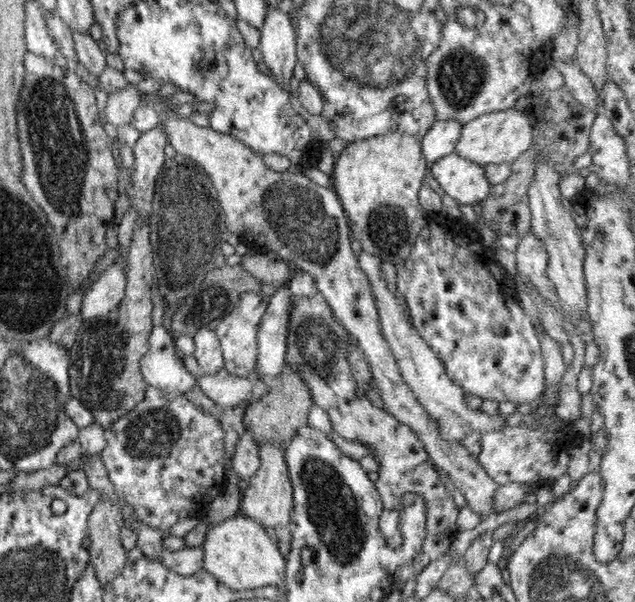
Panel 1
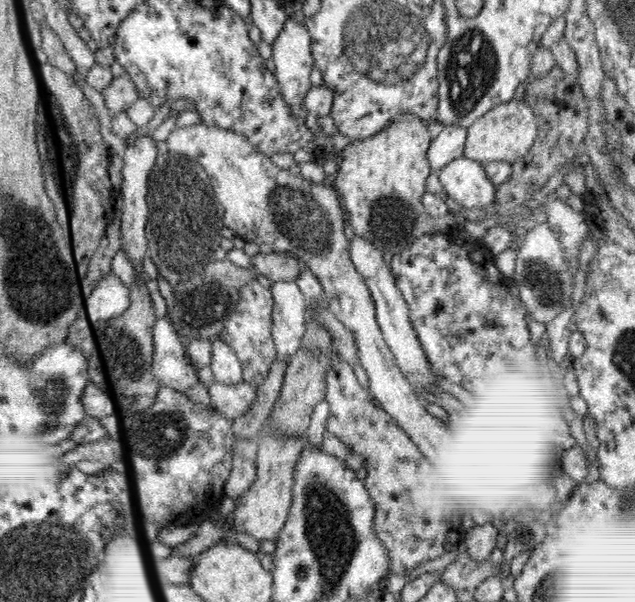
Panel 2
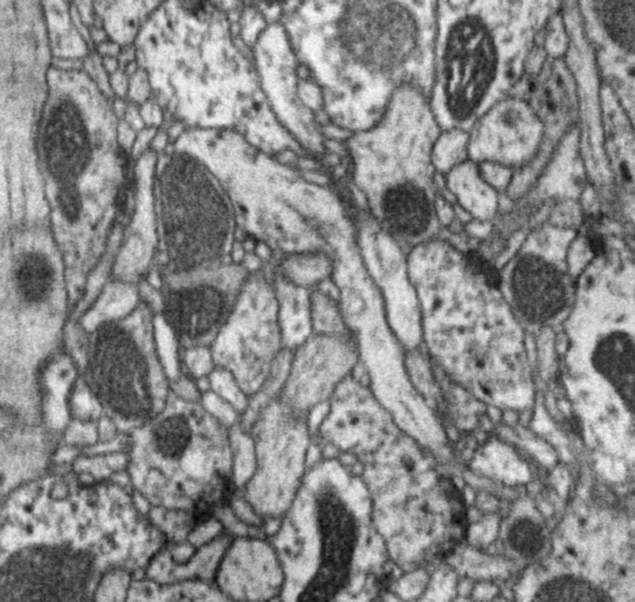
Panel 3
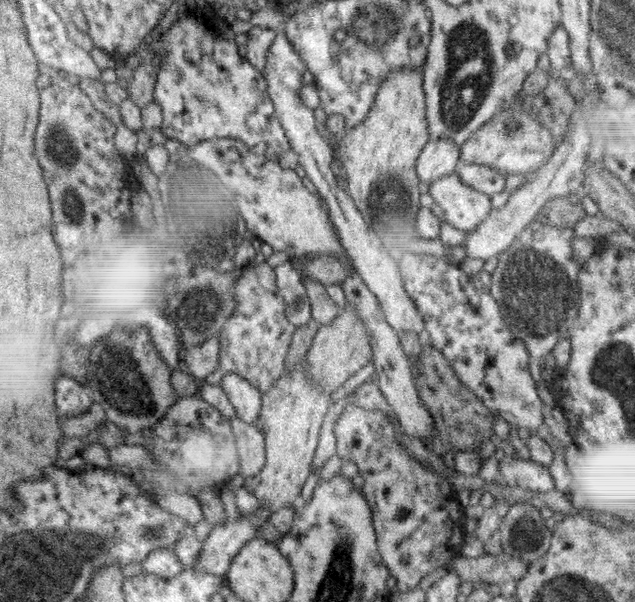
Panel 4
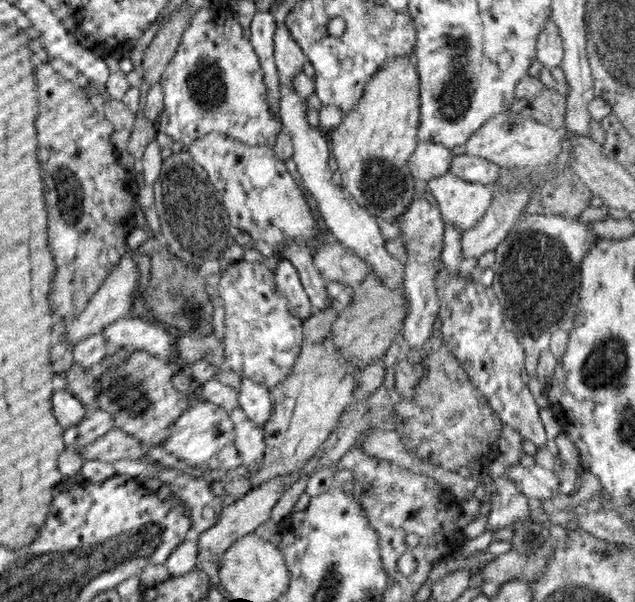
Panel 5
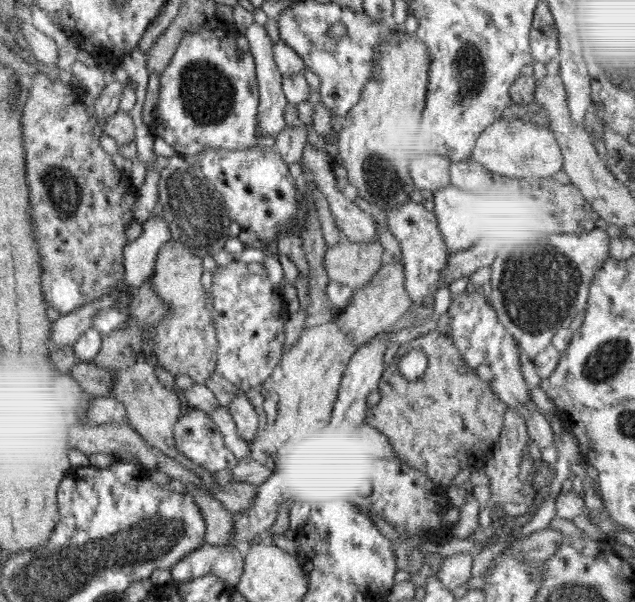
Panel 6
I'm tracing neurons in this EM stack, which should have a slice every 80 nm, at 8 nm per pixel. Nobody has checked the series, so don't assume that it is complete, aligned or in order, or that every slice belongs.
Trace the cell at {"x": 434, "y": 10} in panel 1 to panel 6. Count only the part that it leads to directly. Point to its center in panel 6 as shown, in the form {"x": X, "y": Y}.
{"x": 344, "y": 66}

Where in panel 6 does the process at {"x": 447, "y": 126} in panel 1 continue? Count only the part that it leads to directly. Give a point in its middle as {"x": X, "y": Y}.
{"x": 431, "y": 172}

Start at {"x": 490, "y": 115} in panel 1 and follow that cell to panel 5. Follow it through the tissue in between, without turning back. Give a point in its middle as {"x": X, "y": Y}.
{"x": 514, "y": 142}

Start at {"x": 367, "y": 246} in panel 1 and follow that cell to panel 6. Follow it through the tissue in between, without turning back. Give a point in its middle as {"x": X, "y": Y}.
{"x": 377, "y": 144}

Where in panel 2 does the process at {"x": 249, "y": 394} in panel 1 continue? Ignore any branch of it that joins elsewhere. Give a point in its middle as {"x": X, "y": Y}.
{"x": 233, "y": 400}

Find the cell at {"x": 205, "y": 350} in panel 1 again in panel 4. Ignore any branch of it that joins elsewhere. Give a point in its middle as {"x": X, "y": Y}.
{"x": 248, "y": 401}

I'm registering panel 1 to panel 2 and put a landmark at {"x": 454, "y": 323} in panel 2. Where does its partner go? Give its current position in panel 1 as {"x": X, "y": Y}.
{"x": 465, "y": 333}

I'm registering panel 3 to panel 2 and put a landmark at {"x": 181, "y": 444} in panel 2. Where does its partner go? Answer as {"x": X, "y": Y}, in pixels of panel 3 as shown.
{"x": 188, "y": 445}

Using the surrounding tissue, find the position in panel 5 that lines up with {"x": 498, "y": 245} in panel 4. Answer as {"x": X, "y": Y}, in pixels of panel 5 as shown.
{"x": 501, "y": 232}

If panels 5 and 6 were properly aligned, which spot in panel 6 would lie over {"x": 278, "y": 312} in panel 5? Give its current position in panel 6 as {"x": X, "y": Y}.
{"x": 269, "y": 315}

